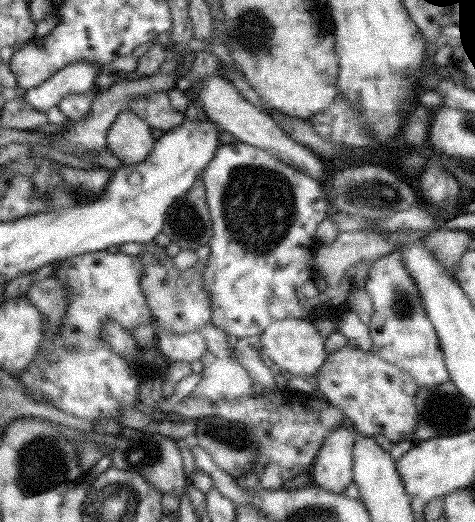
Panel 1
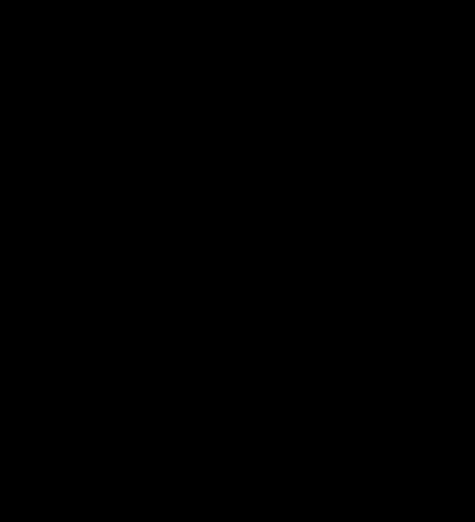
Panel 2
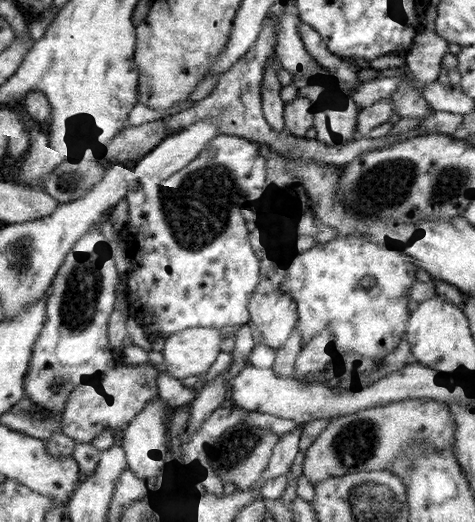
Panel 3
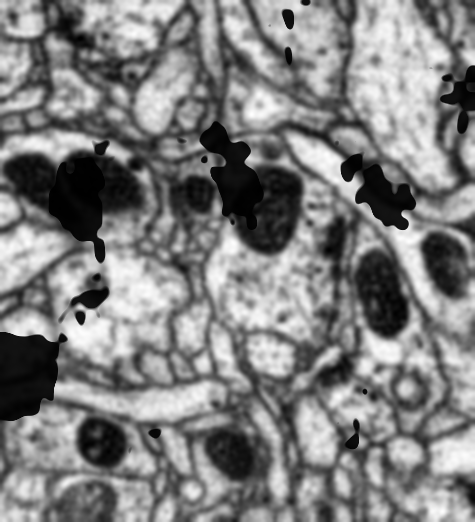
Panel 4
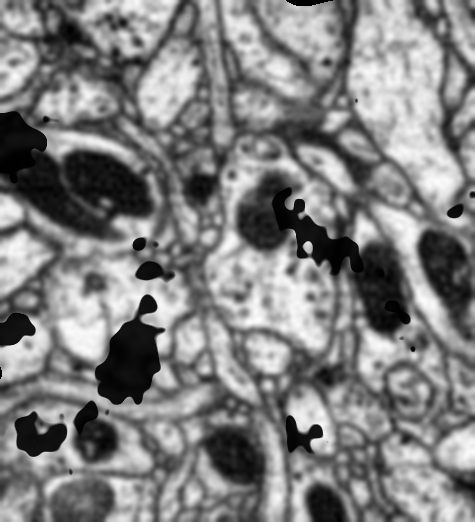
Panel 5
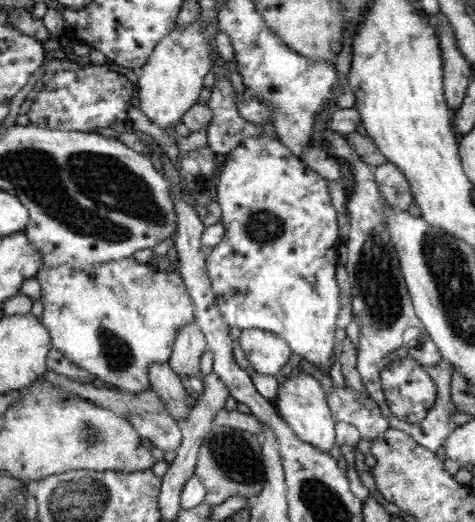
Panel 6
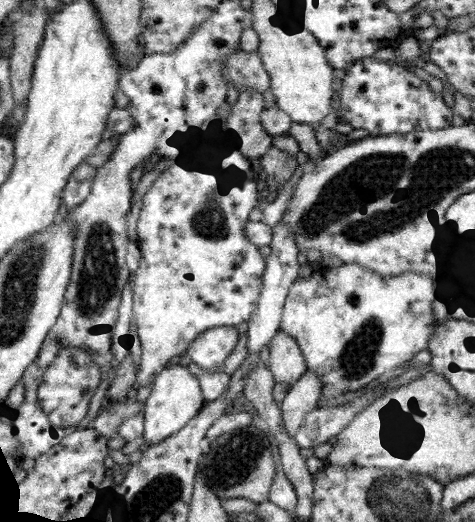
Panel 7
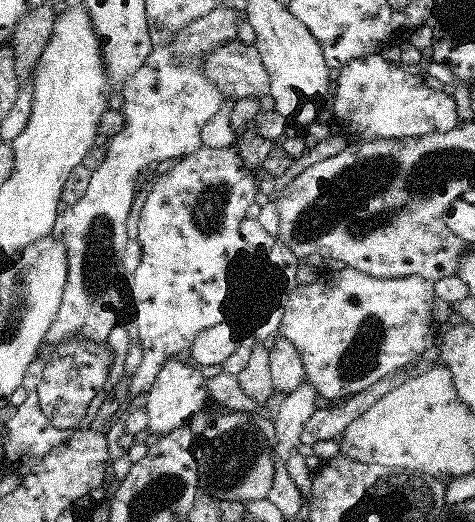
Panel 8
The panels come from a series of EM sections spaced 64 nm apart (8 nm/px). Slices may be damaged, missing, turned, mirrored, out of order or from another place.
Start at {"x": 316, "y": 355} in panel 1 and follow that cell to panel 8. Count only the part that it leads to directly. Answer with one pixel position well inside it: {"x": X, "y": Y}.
{"x": 213, "y": 346}

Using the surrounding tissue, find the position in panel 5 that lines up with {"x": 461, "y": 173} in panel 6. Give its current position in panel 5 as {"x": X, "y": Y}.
{"x": 461, "y": 173}

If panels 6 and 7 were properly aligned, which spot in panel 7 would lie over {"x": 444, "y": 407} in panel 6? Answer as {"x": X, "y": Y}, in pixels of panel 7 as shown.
{"x": 30, "y": 407}

